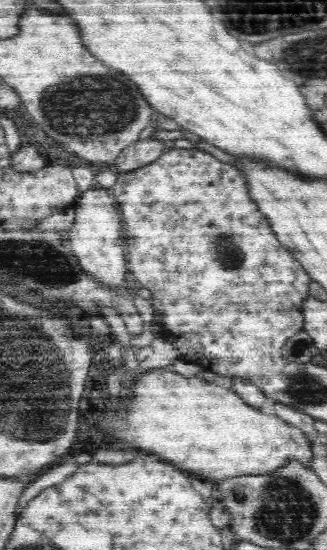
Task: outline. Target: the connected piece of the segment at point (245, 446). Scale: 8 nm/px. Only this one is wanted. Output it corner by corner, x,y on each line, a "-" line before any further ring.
170,368
149,369
149,371
141,373
141,375
137,375
137,379
135,379
135,383
133,383
133,387
131,387
131,393
129,393
125,399
121,399
121,403
109,405
103,413
99,413
97,427
107,429
107,431
99,431
99,433
107,433
107,435
111,435
115,441
121,441
121,443
125,443
125,445
129,445
129,447
139,447
139,449
145,449
145,451
153,451
153,453
157,455
157,459
169,461
169,463
173,463
173,467
177,467
177,469
181,469
181,471
191,471
197,473
197,475
201,475
203,479
207,478
210,481
214,480
216,482
235,477
235,475
245,475
245,473
255,475
255,473
259,473
259,471
273,471
275,467
279,467
289,455
293,455
295,459
305,460
305,462
309,464
311,448
309,448
309,440
305,438
301,430
287,425
287,423
281,421
279,417
267,417
267,415
263,415
261,411
257,411
257,409
253,409
253,407
243,403
243,400
232,389
223,388
200,377
189,378
173,370
167,371
167,369

